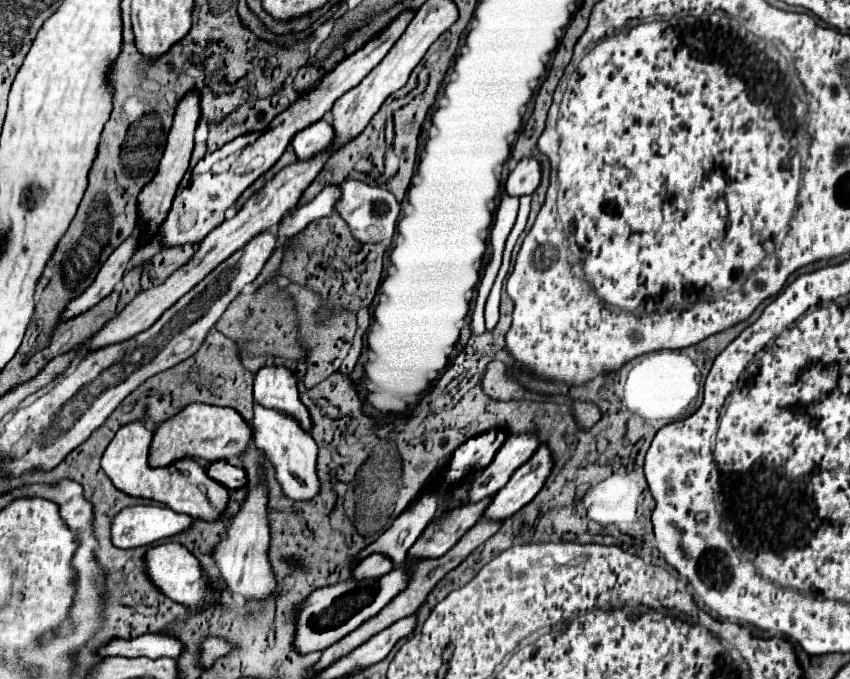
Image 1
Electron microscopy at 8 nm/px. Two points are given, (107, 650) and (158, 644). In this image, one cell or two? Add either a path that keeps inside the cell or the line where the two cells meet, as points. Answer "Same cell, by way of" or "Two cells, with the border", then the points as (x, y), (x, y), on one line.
Same cell, by way of (132, 648)

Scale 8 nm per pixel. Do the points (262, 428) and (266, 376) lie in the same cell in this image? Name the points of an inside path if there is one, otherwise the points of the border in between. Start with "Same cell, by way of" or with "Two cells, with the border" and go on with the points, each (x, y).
Two cells, with the border (254, 402), (262, 404), (263, 407), (294, 415), (301, 424), (301, 427), (305, 431), (310, 432)

